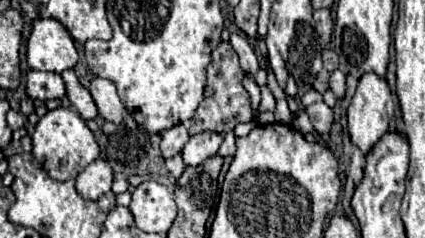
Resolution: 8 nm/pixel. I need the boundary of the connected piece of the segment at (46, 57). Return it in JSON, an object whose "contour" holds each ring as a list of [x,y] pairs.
{"contour":[[[39,19],[33,23],[27,41],[27,65],[35,71],[63,73],[77,65],[75,41],[57,19]]]}

